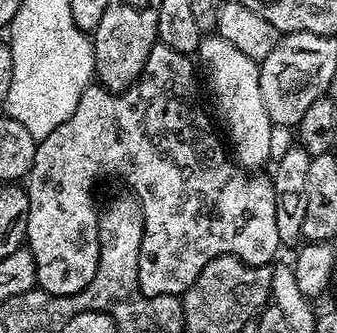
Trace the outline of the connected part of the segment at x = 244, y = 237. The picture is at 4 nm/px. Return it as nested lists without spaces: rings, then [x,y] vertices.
[[[156,44],[152,48],[152,52],[148,52],[148,60],[144,64],[142,75],[127,90],[115,92],[106,89],[101,84],[87,86],[86,91],[80,96],[80,104],[76,104],[76,112],[72,112],[72,116],[68,120],[64,120],[64,124],[60,124],[60,128],[56,128],[56,132],[48,132],[48,136],[39,141],[36,148],[36,160],[32,160],[32,168],[24,182],[26,195],[30,201],[25,245],[32,252],[36,264],[37,289],[44,291],[48,296],[63,298],[83,290],[96,276],[99,247],[99,211],[96,206],[94,210],[94,194],[90,189],[93,188],[94,177],[97,176],[102,166],[119,170],[126,177],[127,184],[131,186],[129,189],[132,191],[133,197],[142,203],[142,233],[140,235],[142,247],[137,247],[136,250],[138,256],[136,281],[142,293],[147,294],[148,297],[164,296],[165,294],[181,296],[185,294],[186,289],[196,280],[196,276],[200,276],[204,264],[208,264],[213,258],[219,258],[225,254],[232,254],[235,258],[238,258],[241,262],[247,262],[250,266],[270,266],[275,261],[273,258],[277,256],[278,250],[280,251],[280,236],[276,232],[276,192],[274,191],[271,175],[266,172],[247,172],[228,153],[207,107],[205,110],[202,107],[201,100],[198,99],[198,78],[194,75],[193,65],[195,66],[195,63],[187,55],[176,52],[167,46]]]

